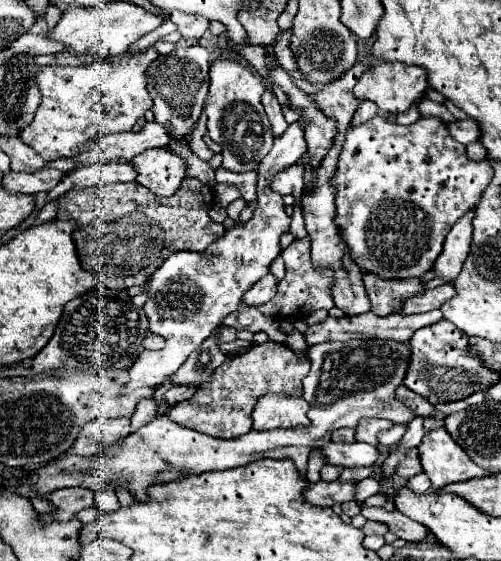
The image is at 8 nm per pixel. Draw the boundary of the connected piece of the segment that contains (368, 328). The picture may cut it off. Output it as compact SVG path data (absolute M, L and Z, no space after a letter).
M431 310L425 314L413 314L413 316L403 316L403 314L391 314L391 316L377 316L373 312L365 312L359 316L343 316L343 318L327 318L321 324L309 326L305 332L305 340L307 344L319 344L319 342L347 342L351 338L359 338L359 340L369 340L369 338L379 338L379 340L395 340L395 342L409 342L411 336L415 334L415 330L427 326L427 324L435 324L443 320L443 314L439 310Z

